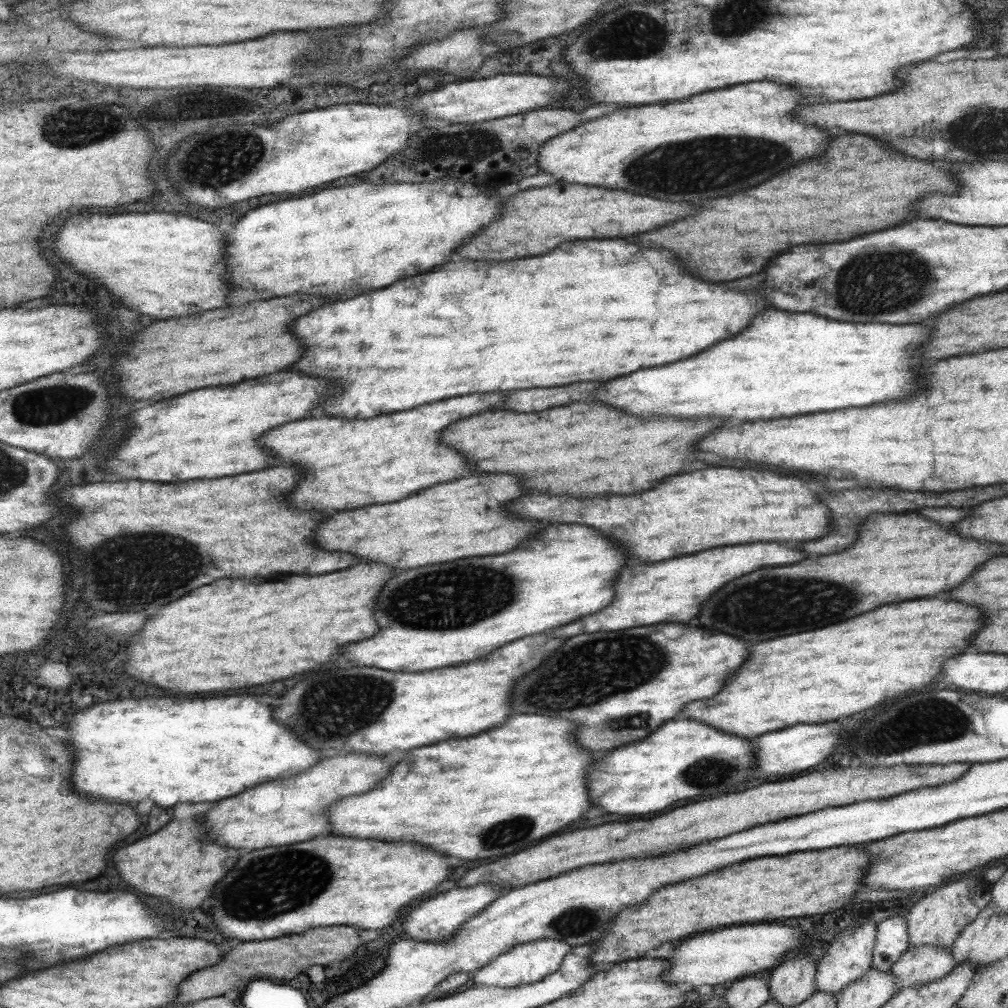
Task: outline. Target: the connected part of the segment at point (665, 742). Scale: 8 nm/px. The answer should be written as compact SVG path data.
M677 716L636 742L603 756L587 774L593 806L611 814L659 812L679 800L707 800L733 793L733 786L747 782L754 774L751 742L701 721Z

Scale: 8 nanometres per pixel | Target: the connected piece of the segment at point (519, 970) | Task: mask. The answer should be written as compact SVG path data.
M534 940L529 943L517 945L517 952L515 948L511 948L509 952L503 952L501 956L493 959L493 962L487 963L485 968L477 970L473 974L473 982L479 982L475 985L485 985L490 987L517 987L519 984L533 984L544 978L544 976L551 975L555 972L561 964L562 959L568 954L572 946L565 944L560 940Z

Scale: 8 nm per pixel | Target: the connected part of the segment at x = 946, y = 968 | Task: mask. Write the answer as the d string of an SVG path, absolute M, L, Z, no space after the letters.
M908 946L897 962L889 969L891 976L901 984L901 988L915 988L931 980L943 978L956 966L950 948L933 946Z

